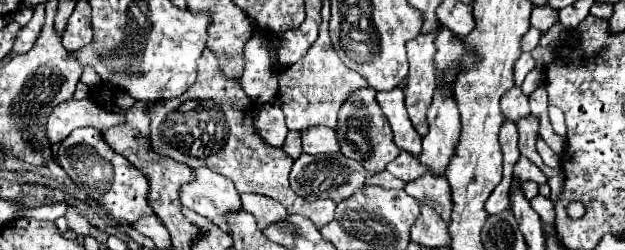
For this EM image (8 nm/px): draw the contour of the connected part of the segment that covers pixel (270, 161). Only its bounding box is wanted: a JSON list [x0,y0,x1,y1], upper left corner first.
[150,49,336,229]

